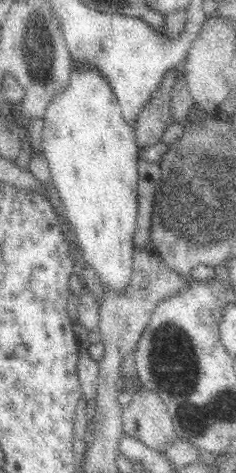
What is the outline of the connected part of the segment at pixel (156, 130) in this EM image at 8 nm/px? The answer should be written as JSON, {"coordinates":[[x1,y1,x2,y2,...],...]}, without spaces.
{"coordinates":[[174,69,163,76,157,92,133,124,139,154,162,142,167,128,174,122,170,112,170,96,175,77]]}

